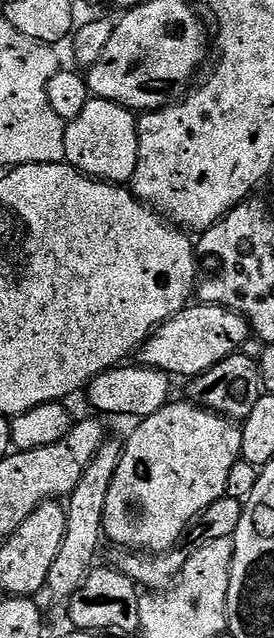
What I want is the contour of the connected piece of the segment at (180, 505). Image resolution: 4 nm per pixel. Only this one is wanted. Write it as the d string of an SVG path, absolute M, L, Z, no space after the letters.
M170 402L163 406L155 414L144 417L141 424L129 436L129 441L124 441L121 449L121 461L119 470L115 470L115 478L111 478L111 490L107 494L107 506L103 506L103 526L105 527L104 535L121 550L132 550L135 552L144 552L146 554L156 554L159 552L170 552L172 548L178 547L182 536L189 530L189 525L201 515L207 506L211 506L220 496L225 495L227 486L227 477L231 475L231 466L241 459L241 429L228 416L221 416L218 412L210 412L207 408L202 408L200 404L184 402L185 404L176 404Z

